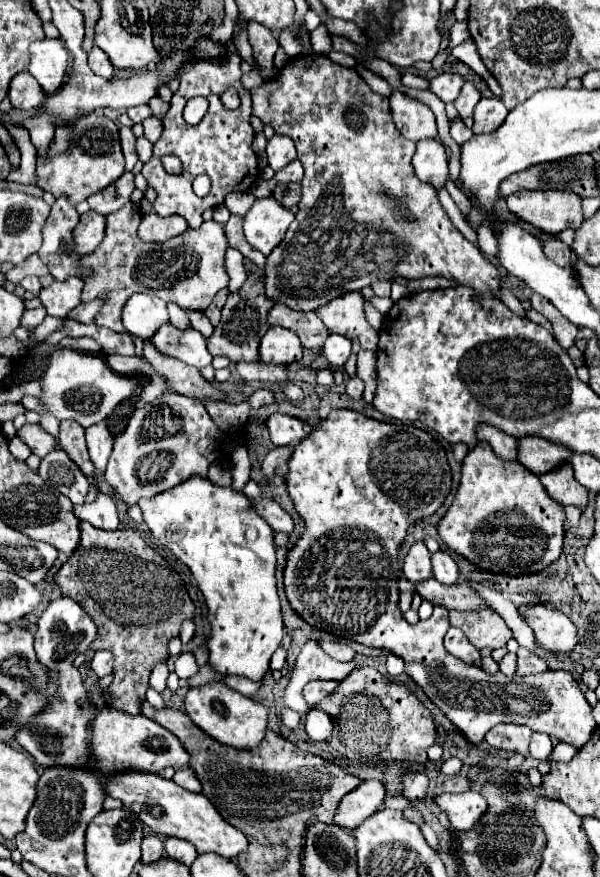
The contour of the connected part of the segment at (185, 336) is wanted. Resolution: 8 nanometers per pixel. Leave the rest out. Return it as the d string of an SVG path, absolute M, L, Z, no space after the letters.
M172 324L162 326L150 340L160 352L178 358L190 366L204 368L212 362L212 354L208 354L206 340L196 330L176 330Z

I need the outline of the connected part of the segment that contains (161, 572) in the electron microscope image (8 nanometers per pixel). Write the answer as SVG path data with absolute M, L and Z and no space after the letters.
M80 522L80 546L76 552L62 564L62 568L54 574L54 582L58 584L62 596L76 600L86 614L96 622L98 636L90 649L110 650L114 654L114 680L106 688L110 700L106 700L108 708L140 714L140 694L148 690L148 678L156 662L168 658L166 644L170 638L178 636L178 628L184 620L192 620L194 604L186 592L182 578L174 572L174 568L154 550L134 529L117 529L104 536L102 530L88 526L88 522Z

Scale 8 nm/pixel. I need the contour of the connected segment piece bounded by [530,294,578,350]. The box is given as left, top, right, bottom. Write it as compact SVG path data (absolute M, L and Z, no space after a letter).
M534 294L534 296L530 298L530 304L532 304L532 308L534 308L536 312L540 312L540 314L552 324L554 336L556 336L556 340L560 342L560 346L562 346L564 350L572 348L572 346L574 346L574 340L576 340L576 334L578 334L578 328L576 328L572 322L568 322L552 304L548 304L548 300L540 298L540 294Z

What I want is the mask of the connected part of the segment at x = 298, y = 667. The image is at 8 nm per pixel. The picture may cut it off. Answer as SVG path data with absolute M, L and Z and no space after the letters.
M306 642L296 658L294 670L290 674L290 682L284 690L284 706L306 714L310 708L308 704L304 704L302 700L302 688L310 682L310 680L336 680L342 682L348 674L352 672L350 664L344 662L336 662L332 660L318 642Z

